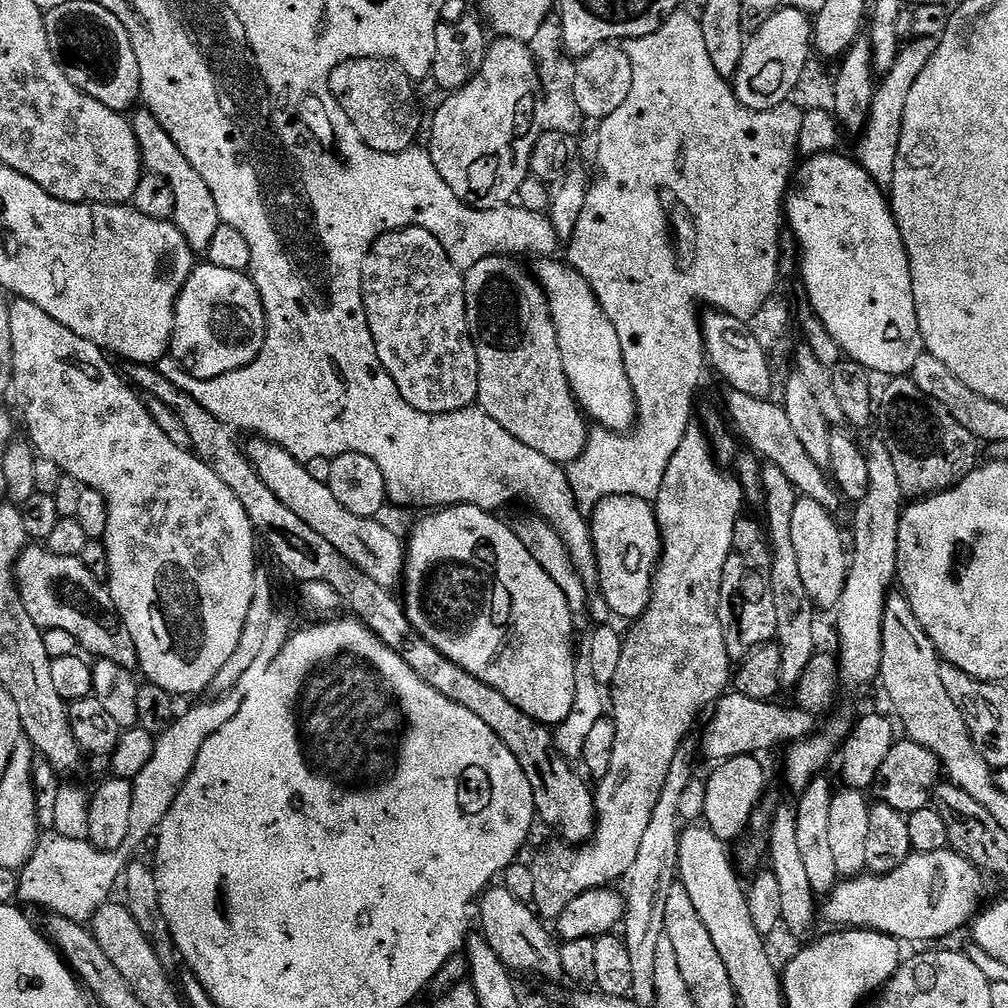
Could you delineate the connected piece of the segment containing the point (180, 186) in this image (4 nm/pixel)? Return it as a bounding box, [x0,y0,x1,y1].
[130,110,221,253]

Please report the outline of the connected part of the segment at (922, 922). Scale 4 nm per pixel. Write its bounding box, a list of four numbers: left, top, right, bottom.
[822,847,985,942]

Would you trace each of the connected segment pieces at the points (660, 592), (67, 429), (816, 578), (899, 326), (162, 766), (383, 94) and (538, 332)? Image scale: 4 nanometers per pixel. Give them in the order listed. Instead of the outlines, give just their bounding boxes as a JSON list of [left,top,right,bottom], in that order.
[[530,426,746,921],[8,298,258,698],[790,498,850,610],[786,150,926,378],[17,704,233,923],[328,56,420,154],[464,256,590,466]]

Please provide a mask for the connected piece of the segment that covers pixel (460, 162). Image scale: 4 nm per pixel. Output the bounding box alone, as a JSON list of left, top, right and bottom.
[430,38,541,208]

